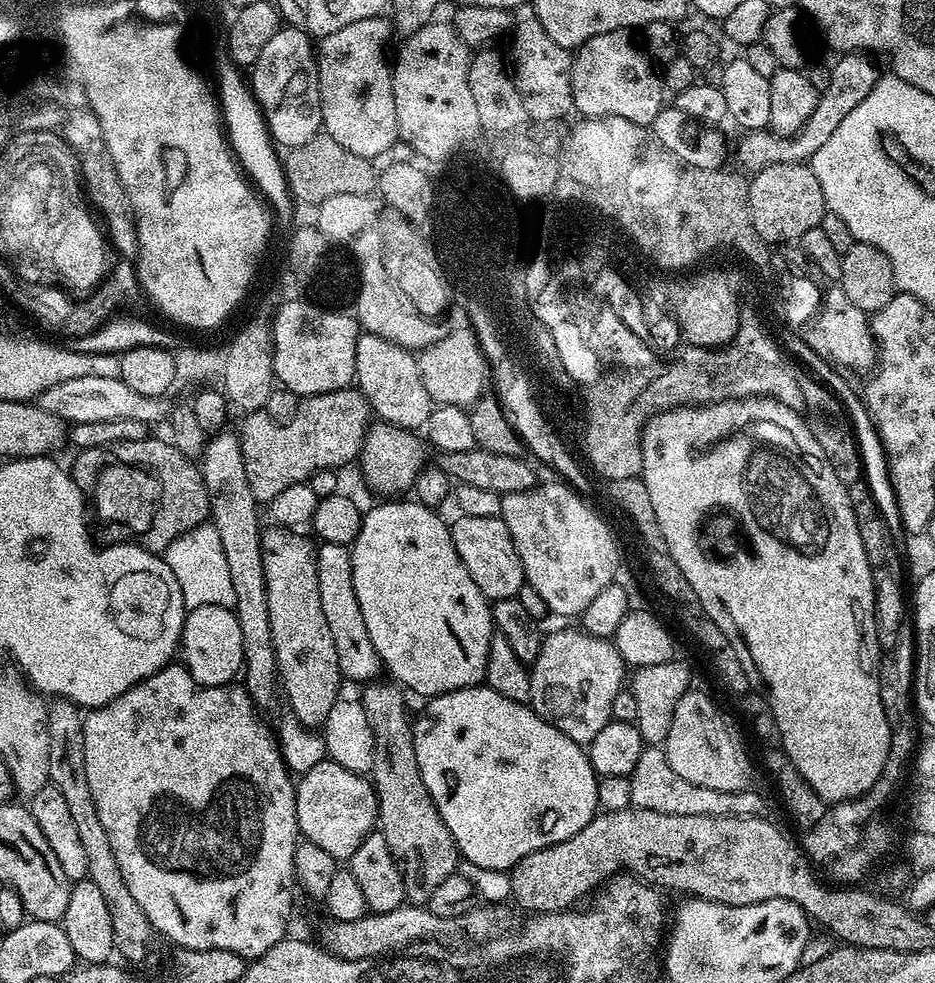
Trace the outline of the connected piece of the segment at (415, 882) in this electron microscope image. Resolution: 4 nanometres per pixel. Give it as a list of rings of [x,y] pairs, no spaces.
[[[372,682],[364,693],[358,696],[361,706],[366,710],[366,718],[370,718],[370,730],[374,730],[374,762],[370,779],[376,790],[376,810],[378,813],[378,831],[386,838],[386,846],[390,846],[390,854],[396,860],[404,879],[404,898],[409,904],[427,905],[430,894],[445,878],[457,871],[458,853],[456,843],[446,830],[446,822],[438,814],[430,794],[426,790],[426,782],[422,782],[422,774],[418,770],[418,758],[414,754],[412,741],[413,725],[408,724],[408,708],[404,705],[405,693],[395,683],[380,684]]]

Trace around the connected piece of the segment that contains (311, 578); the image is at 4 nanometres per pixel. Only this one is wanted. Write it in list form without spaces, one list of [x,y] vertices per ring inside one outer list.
[[[269,526],[260,532],[260,550],[261,558],[264,563],[265,572],[265,598],[266,606],[269,610],[269,626],[270,638],[272,639],[273,653],[276,655],[276,671],[278,673],[279,683],[284,683],[284,696],[288,699],[287,711],[295,716],[297,720],[305,725],[316,726],[323,725],[326,714],[330,714],[330,706],[334,706],[334,702],[341,695],[340,683],[342,677],[340,675],[340,667],[338,666],[338,656],[334,650],[334,638],[330,635],[330,626],[326,622],[326,614],[322,614],[322,594],[318,594],[318,570],[316,569],[316,548],[313,541],[307,540],[304,536],[299,536],[300,532],[293,530],[291,527]]]

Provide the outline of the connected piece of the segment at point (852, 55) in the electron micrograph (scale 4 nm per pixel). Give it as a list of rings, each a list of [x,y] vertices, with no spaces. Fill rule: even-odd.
[[[848,52],[839,57],[837,64],[830,67],[830,82],[826,90],[820,93],[818,102],[814,106],[814,114],[806,120],[802,130],[795,136],[778,136],[771,130],[752,130],[734,144],[734,156],[736,152],[736,164],[741,168],[739,171],[744,174],[755,174],[761,172],[766,166],[771,164],[802,164],[811,161],[822,146],[826,146],[826,141],[830,139],[830,134],[838,130],[838,122],[850,114],[850,110],[855,110],[874,90],[874,86],[879,82],[882,72],[876,69],[877,61],[871,55],[862,52]]]

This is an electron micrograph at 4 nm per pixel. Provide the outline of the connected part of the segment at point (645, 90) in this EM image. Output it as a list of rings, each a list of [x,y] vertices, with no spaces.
[[[624,30],[598,34],[575,49],[572,61],[572,102],[575,111],[581,112],[581,117],[617,116],[650,126],[658,118],[661,108],[665,107],[666,89],[662,83],[661,73],[654,67],[653,61],[646,55],[643,47],[637,41],[635,44],[628,36],[631,35]]]

